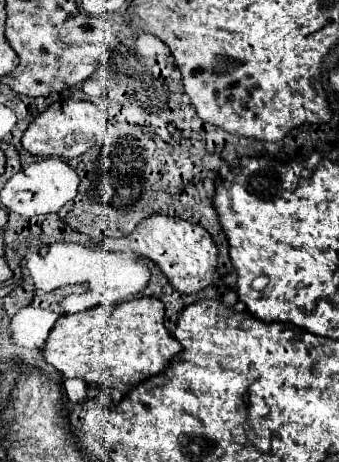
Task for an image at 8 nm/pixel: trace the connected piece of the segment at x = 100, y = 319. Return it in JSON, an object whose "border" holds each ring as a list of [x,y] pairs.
{"border":[[[140,297],[116,305],[96,305],[76,315],[60,315],[46,339],[44,361],[58,369],[66,379],[78,377],[86,383],[100,383],[113,388],[116,385],[138,385],[146,377],[162,373],[180,349],[180,343],[164,327],[164,303],[156,297]]]}

